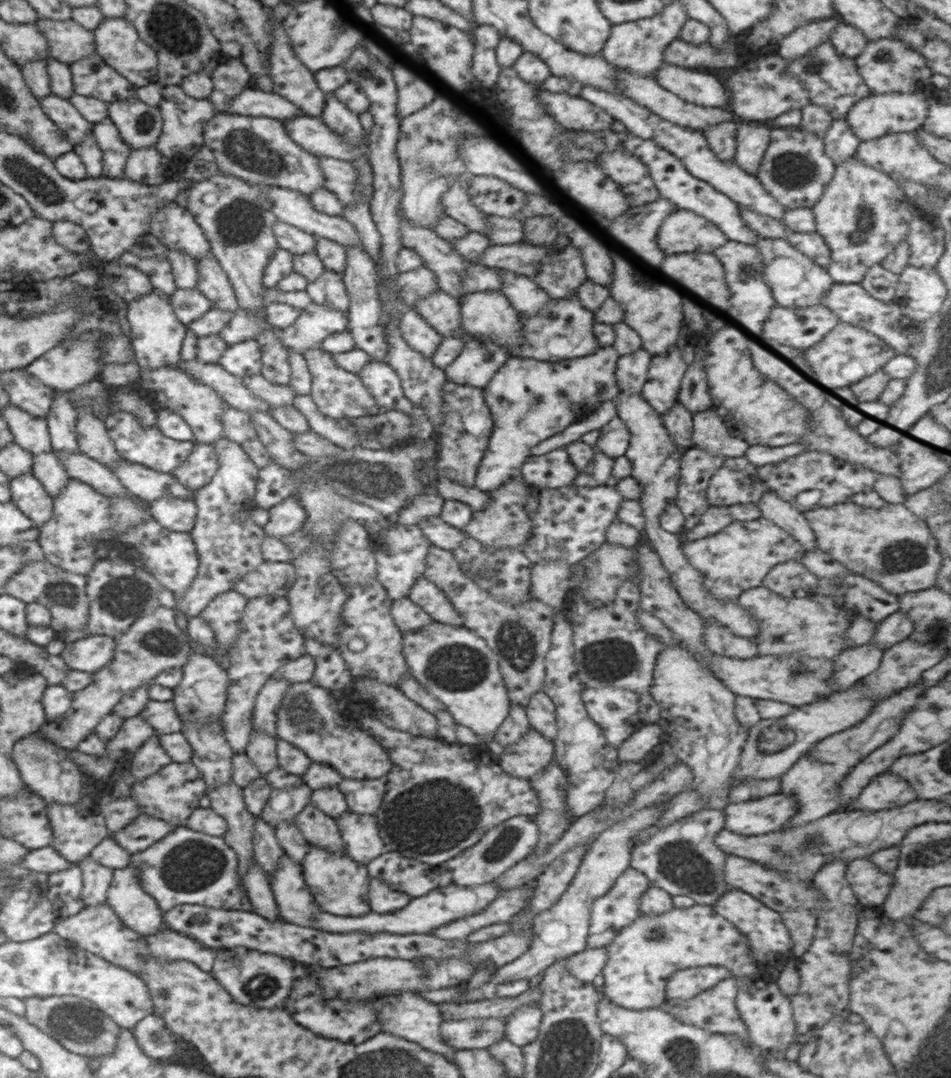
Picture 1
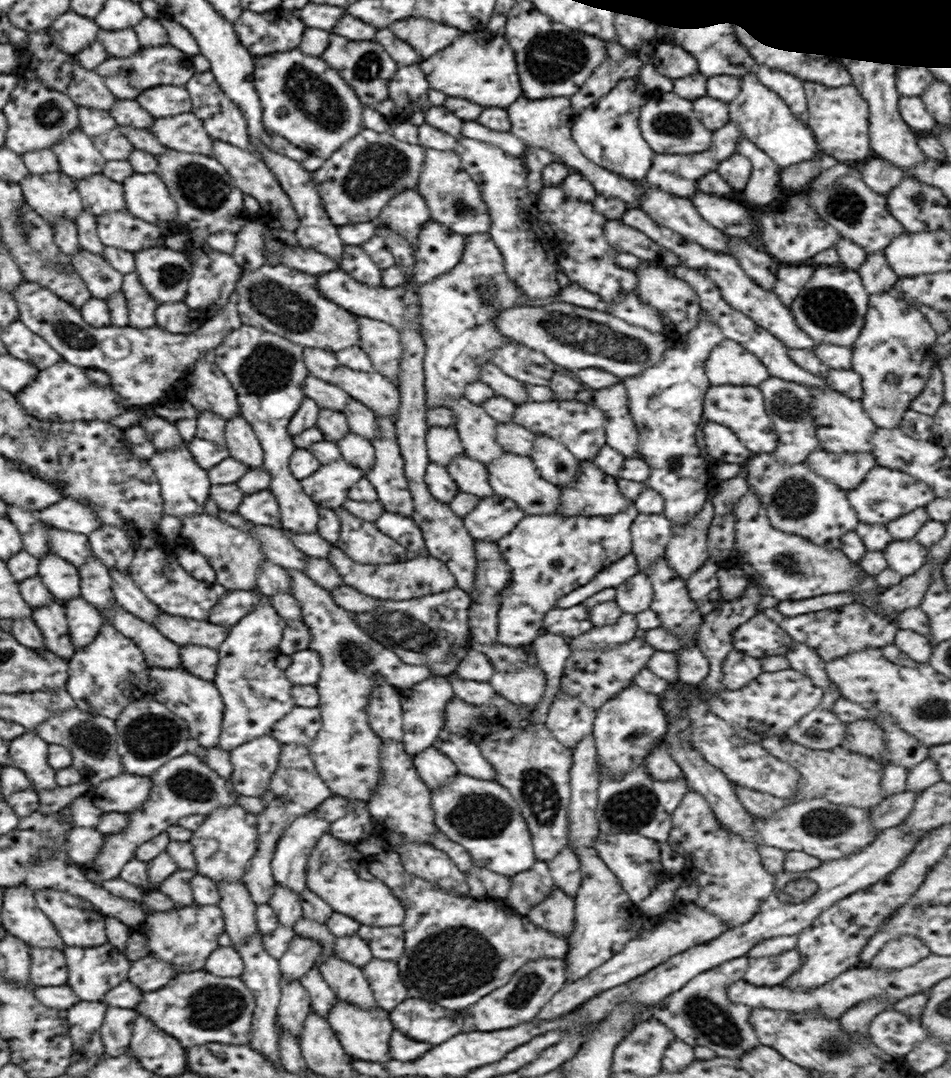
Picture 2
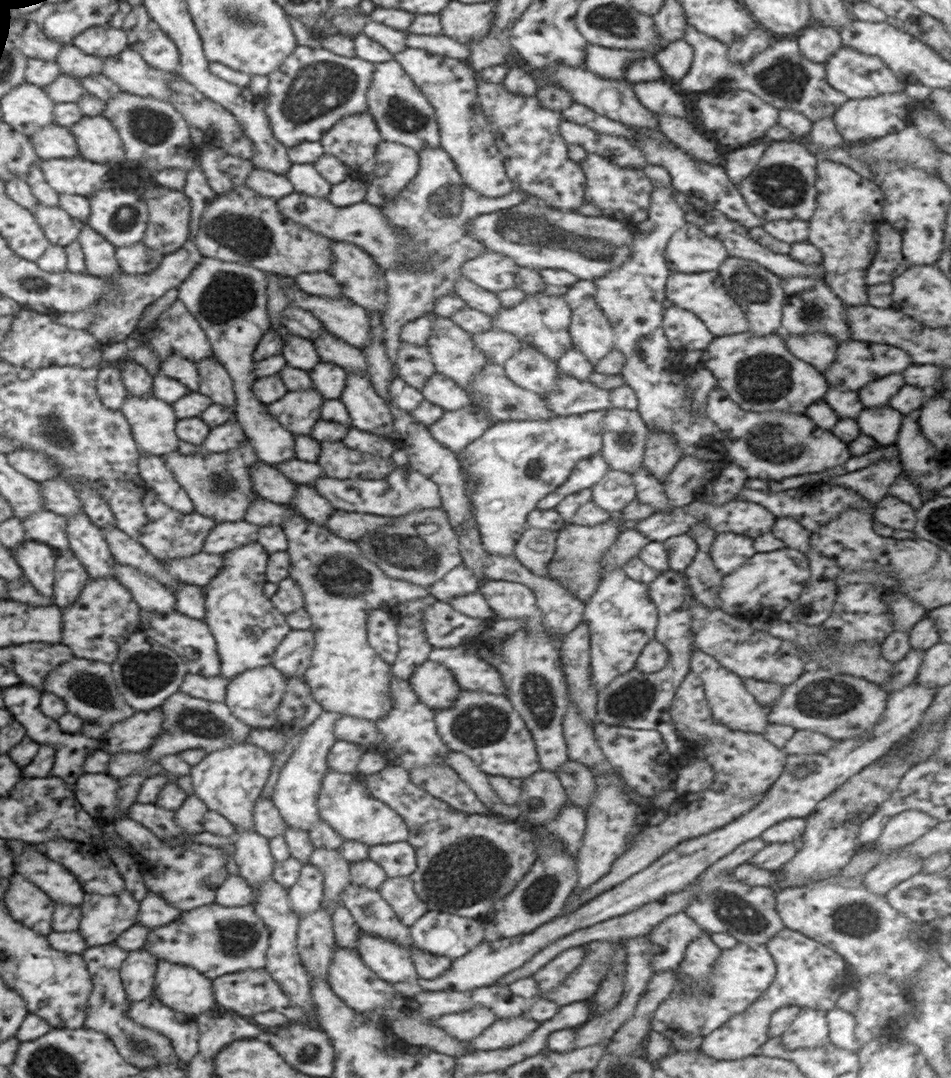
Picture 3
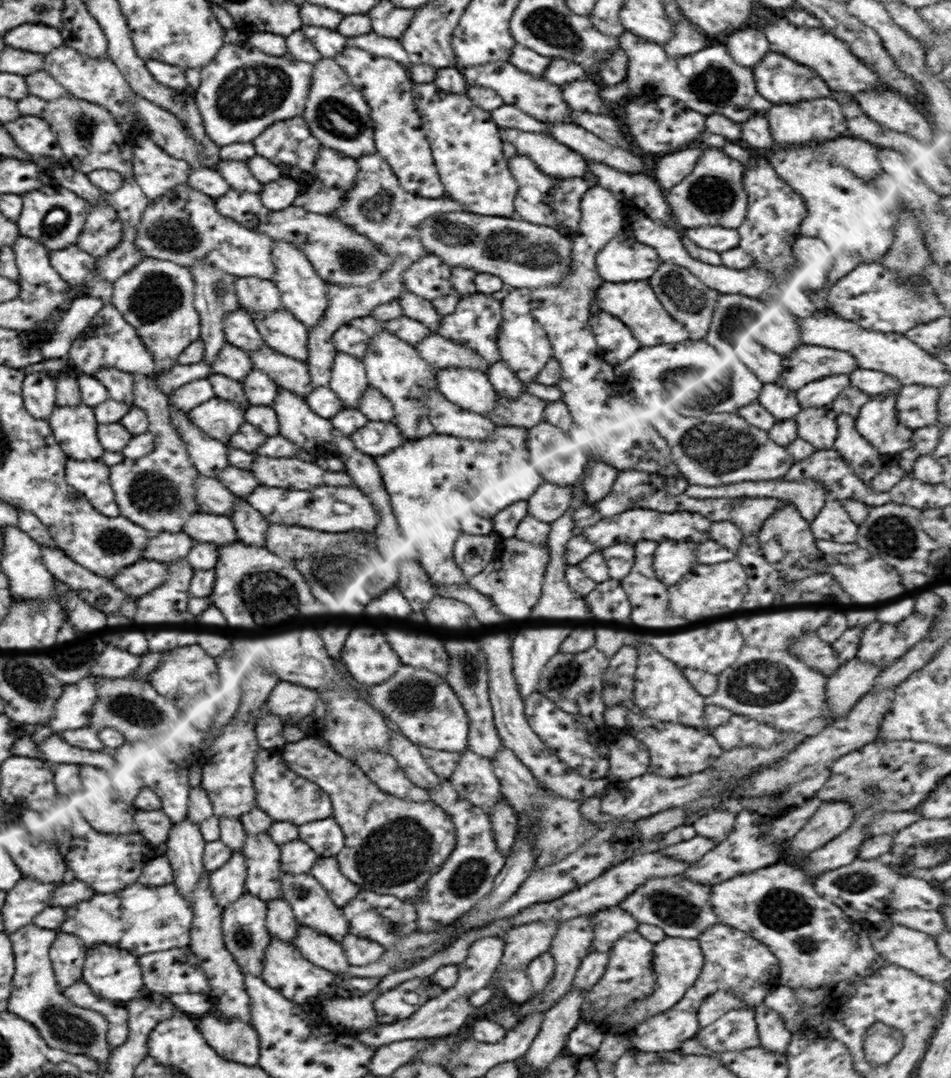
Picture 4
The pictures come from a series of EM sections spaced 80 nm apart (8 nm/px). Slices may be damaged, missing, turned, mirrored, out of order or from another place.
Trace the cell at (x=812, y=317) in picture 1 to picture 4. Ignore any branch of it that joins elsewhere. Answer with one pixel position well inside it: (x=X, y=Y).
(x=767, y=365)

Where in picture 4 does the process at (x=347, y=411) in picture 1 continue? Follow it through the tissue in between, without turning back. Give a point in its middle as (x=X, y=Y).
(x=298, y=474)

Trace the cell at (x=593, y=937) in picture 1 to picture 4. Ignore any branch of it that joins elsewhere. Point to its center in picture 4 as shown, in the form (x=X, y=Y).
(x=610, y=925)

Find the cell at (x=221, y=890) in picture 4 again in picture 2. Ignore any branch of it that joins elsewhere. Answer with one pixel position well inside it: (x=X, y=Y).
(x=302, y=955)

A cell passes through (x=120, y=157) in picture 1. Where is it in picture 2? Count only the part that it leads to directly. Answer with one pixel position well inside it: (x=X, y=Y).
(x=142, y=306)

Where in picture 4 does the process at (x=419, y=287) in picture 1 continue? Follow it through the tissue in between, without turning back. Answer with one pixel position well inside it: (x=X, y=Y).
(x=349, y=380)

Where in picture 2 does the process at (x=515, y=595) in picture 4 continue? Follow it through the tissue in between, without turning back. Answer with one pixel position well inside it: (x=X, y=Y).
(x=617, y=634)

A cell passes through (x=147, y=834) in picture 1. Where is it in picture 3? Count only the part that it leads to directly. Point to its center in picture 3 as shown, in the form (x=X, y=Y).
(x=155, y=912)

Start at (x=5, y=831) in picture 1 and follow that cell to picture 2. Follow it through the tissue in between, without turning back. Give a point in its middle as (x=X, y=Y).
(x=50, y=967)

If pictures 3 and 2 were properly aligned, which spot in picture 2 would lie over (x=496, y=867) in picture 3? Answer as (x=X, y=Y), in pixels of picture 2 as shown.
(x=483, y=960)

